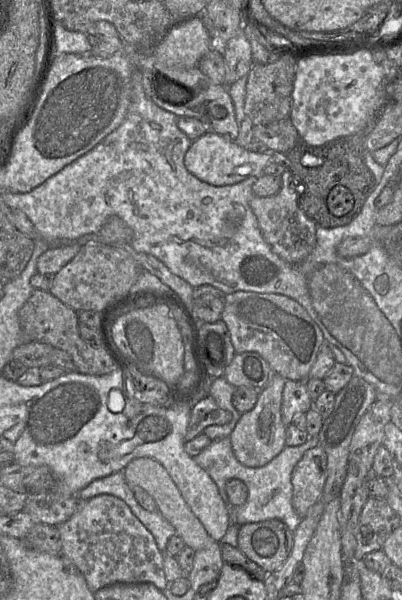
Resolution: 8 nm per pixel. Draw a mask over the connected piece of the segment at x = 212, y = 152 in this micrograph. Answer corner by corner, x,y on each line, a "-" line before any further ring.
246,115
238,124
238,136
235,141
223,138
212,131
208,131
192,141
184,156
186,169
199,180
213,186
227,186
239,183
249,177
259,177
264,168
271,162
271,151
255,153
242,148
253,140
253,123

